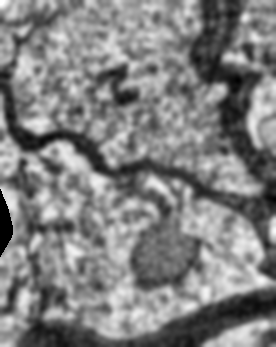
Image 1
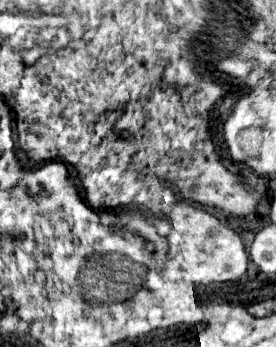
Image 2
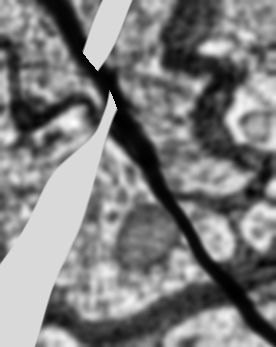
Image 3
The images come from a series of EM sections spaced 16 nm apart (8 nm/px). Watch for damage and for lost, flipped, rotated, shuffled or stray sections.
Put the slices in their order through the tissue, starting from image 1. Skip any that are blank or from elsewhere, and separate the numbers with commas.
1, 2, 3

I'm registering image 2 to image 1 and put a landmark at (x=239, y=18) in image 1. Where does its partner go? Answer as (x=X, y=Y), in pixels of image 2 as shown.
(x=250, y=34)

